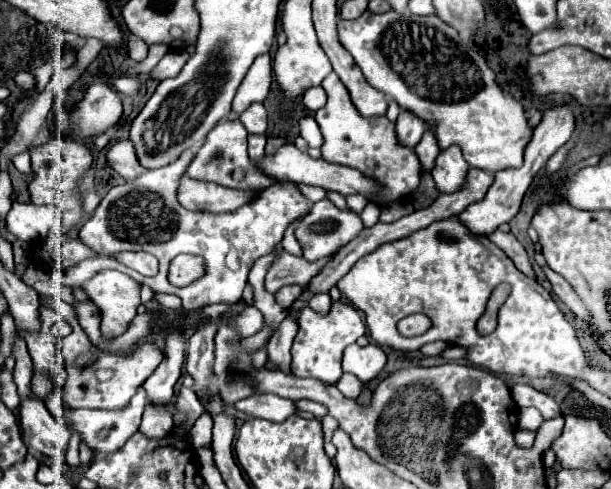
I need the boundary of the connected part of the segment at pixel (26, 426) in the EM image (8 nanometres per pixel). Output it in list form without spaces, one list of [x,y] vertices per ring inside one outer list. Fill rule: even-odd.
[[[20,400],[20,428],[26,444],[32,450],[50,456],[56,462],[62,462],[68,448],[70,432],[50,414],[42,400]]]

